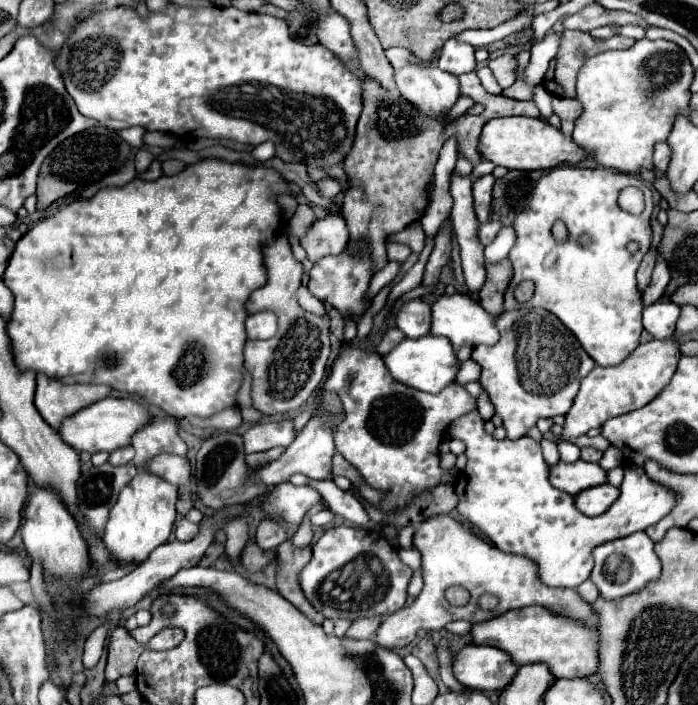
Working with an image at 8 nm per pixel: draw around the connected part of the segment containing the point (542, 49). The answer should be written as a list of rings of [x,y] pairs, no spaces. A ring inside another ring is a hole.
[[[552,32],[544,40],[540,40],[540,42],[536,42],[532,46],[532,50],[530,50],[530,54],[532,54],[530,56],[530,64],[528,64],[526,72],[524,72],[526,82],[530,82],[534,86],[538,86],[542,82],[542,76],[548,70],[550,60],[558,52],[558,40],[560,40],[560,32]]]

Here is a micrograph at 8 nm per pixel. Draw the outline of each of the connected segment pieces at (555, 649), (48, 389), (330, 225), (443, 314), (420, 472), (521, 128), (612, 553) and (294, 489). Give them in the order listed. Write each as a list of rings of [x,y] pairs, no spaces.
[[[524,606],[508,610],[498,618],[474,624],[470,630],[474,644],[496,646],[510,654],[516,666],[524,664],[548,664],[556,678],[578,678],[594,674],[598,666],[598,632],[590,630],[574,620],[554,616],[542,606]]]
[[[46,374],[36,376],[36,408],[54,430],[66,416],[72,416],[74,412],[98,402],[100,398],[106,398],[108,394],[108,386],[62,384]]]
[[[326,216],[324,220],[316,220],[308,234],[300,240],[302,248],[308,252],[310,262],[318,262],[324,256],[338,256],[346,250],[348,244],[348,228],[342,216]]]
[[[452,294],[452,296],[438,296],[432,304],[430,304],[430,334],[434,336],[444,336],[450,340],[450,344],[454,348],[460,348],[460,346],[478,346],[478,344],[496,344],[498,340],[498,332],[496,332],[496,326],[492,326],[492,320],[494,316],[490,316],[480,304],[472,302],[466,294]]]
[[[344,340],[336,362],[332,364],[328,378],[324,380],[322,394],[326,392],[338,394],[342,402],[342,412],[344,412],[340,424],[332,428],[336,450],[360,472],[360,476],[364,478],[368,486],[382,492],[382,502],[376,504],[378,510],[386,514],[394,514],[406,508],[412,500],[420,498],[424,492],[440,486],[444,478],[452,478],[458,472],[456,468],[442,468],[440,456],[436,454],[442,442],[442,434],[446,426],[450,424],[450,420],[476,408],[476,398],[470,396],[466,388],[460,386],[458,382],[452,382],[438,394],[424,394],[420,390],[414,390],[406,384],[396,382],[390,376],[388,368],[384,366],[382,356],[368,350],[360,350],[358,346],[352,346],[350,342]]]
[[[514,116],[514,118],[494,118],[486,122],[480,134],[480,144],[478,152],[484,160],[494,162],[496,166],[504,166],[508,170],[546,170],[554,168],[556,164],[562,162],[580,162],[588,158],[588,154],[574,144],[572,138],[564,136],[560,130],[550,126],[542,118],[524,118],[524,116]]]
[[[634,532],[632,536],[618,538],[594,548],[594,568],[590,580],[598,586],[600,596],[606,600],[618,600],[634,592],[640,592],[648,582],[656,580],[658,576],[660,576],[660,560],[646,532]]]
[[[290,482],[282,486],[278,484],[262,498],[262,506],[270,516],[280,516],[290,524],[300,524],[302,516],[320,502],[324,502],[324,498],[316,496],[314,490],[306,490],[306,486],[292,486]]]

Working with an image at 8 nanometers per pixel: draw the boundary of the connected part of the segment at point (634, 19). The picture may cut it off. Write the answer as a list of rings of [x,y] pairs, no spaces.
[[[596,2],[586,4],[580,12],[570,14],[562,20],[564,30],[584,30],[584,32],[590,32],[606,24],[640,24],[642,28],[648,26],[644,24],[644,20],[640,20],[640,16],[632,16],[630,12],[620,12],[620,10],[606,10]]]

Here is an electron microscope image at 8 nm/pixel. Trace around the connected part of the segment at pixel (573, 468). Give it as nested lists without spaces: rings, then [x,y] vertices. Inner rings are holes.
[[[576,460],[576,462],[558,462],[550,466],[550,484],[562,492],[578,494],[588,486],[598,486],[606,482],[606,470],[594,462]]]

